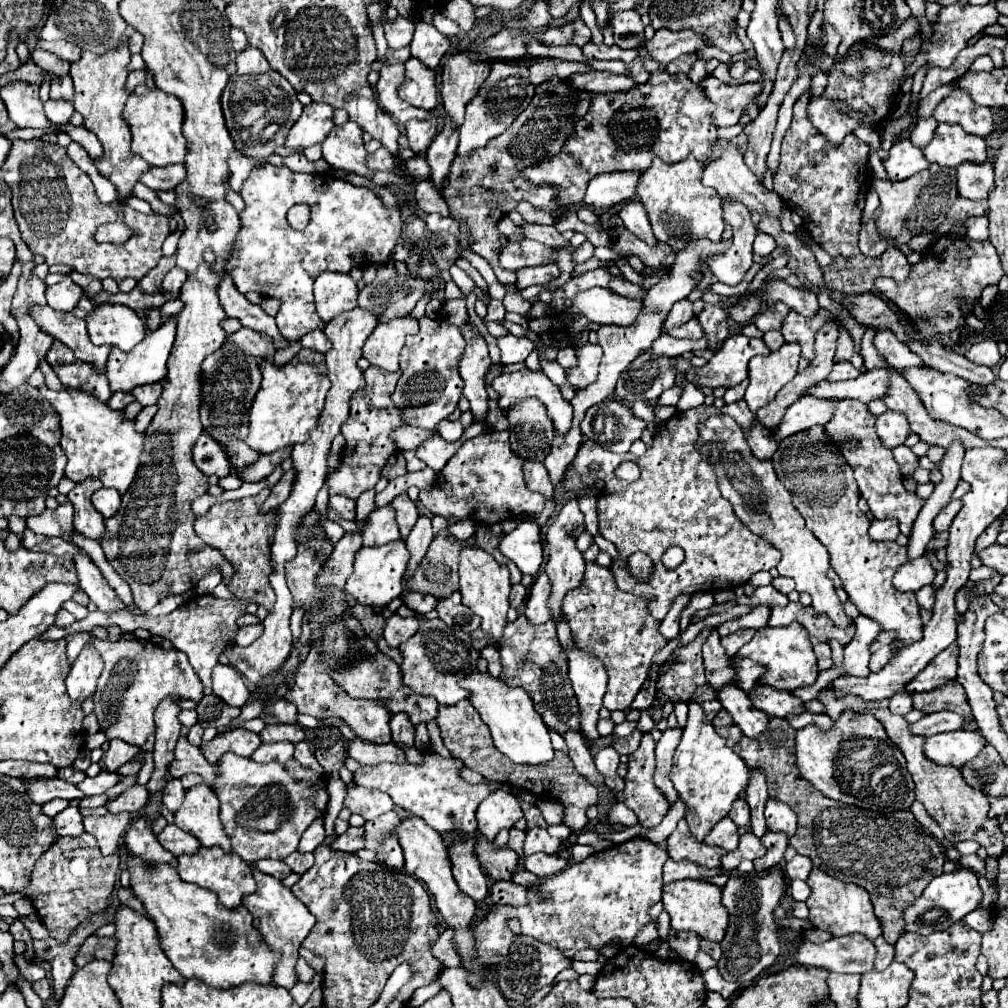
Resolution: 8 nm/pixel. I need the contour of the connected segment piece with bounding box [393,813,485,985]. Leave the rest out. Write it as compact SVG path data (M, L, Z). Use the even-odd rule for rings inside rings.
M409 813L405 819L401 819L399 825L395 825L393 833L397 835L401 847L403 847L403 855L405 855L405 871L413 877L417 877L419 881L423 881L427 885L427 889L433 893L435 897L435 905L439 909L439 913L443 915L443 919L447 921L449 927L453 927L455 931L455 943L457 943L457 949L461 951L461 955L465 955L465 963L463 967L469 969L473 973L473 979L471 983L477 985L479 979L485 975L485 967L483 965L477 965L473 963L473 935L471 935L471 923L473 923L473 915L475 915L475 901L465 895L453 875L451 875L451 861L447 857L447 849L445 849L445 843L441 839L441 835L431 829L421 817Z

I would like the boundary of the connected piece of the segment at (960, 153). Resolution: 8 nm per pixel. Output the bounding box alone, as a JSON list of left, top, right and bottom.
[923,123,987,167]

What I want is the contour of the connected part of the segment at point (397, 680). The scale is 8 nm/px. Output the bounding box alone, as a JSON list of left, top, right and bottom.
[337,613,437,723]

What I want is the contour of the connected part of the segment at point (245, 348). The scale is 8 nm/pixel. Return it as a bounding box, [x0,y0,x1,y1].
[225,327,275,359]

